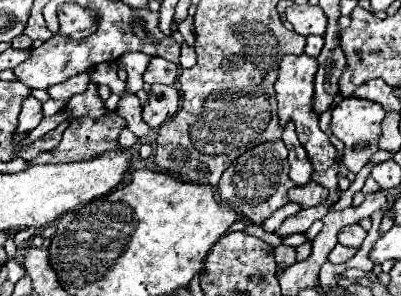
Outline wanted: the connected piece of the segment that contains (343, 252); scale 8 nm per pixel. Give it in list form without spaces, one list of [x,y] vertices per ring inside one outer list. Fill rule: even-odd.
[[[337,244],[337,246],[329,252],[329,260],[331,260],[333,264],[343,264],[343,262],[347,262],[349,258],[353,258],[355,252],[357,252],[355,248],[349,248],[349,246]]]

